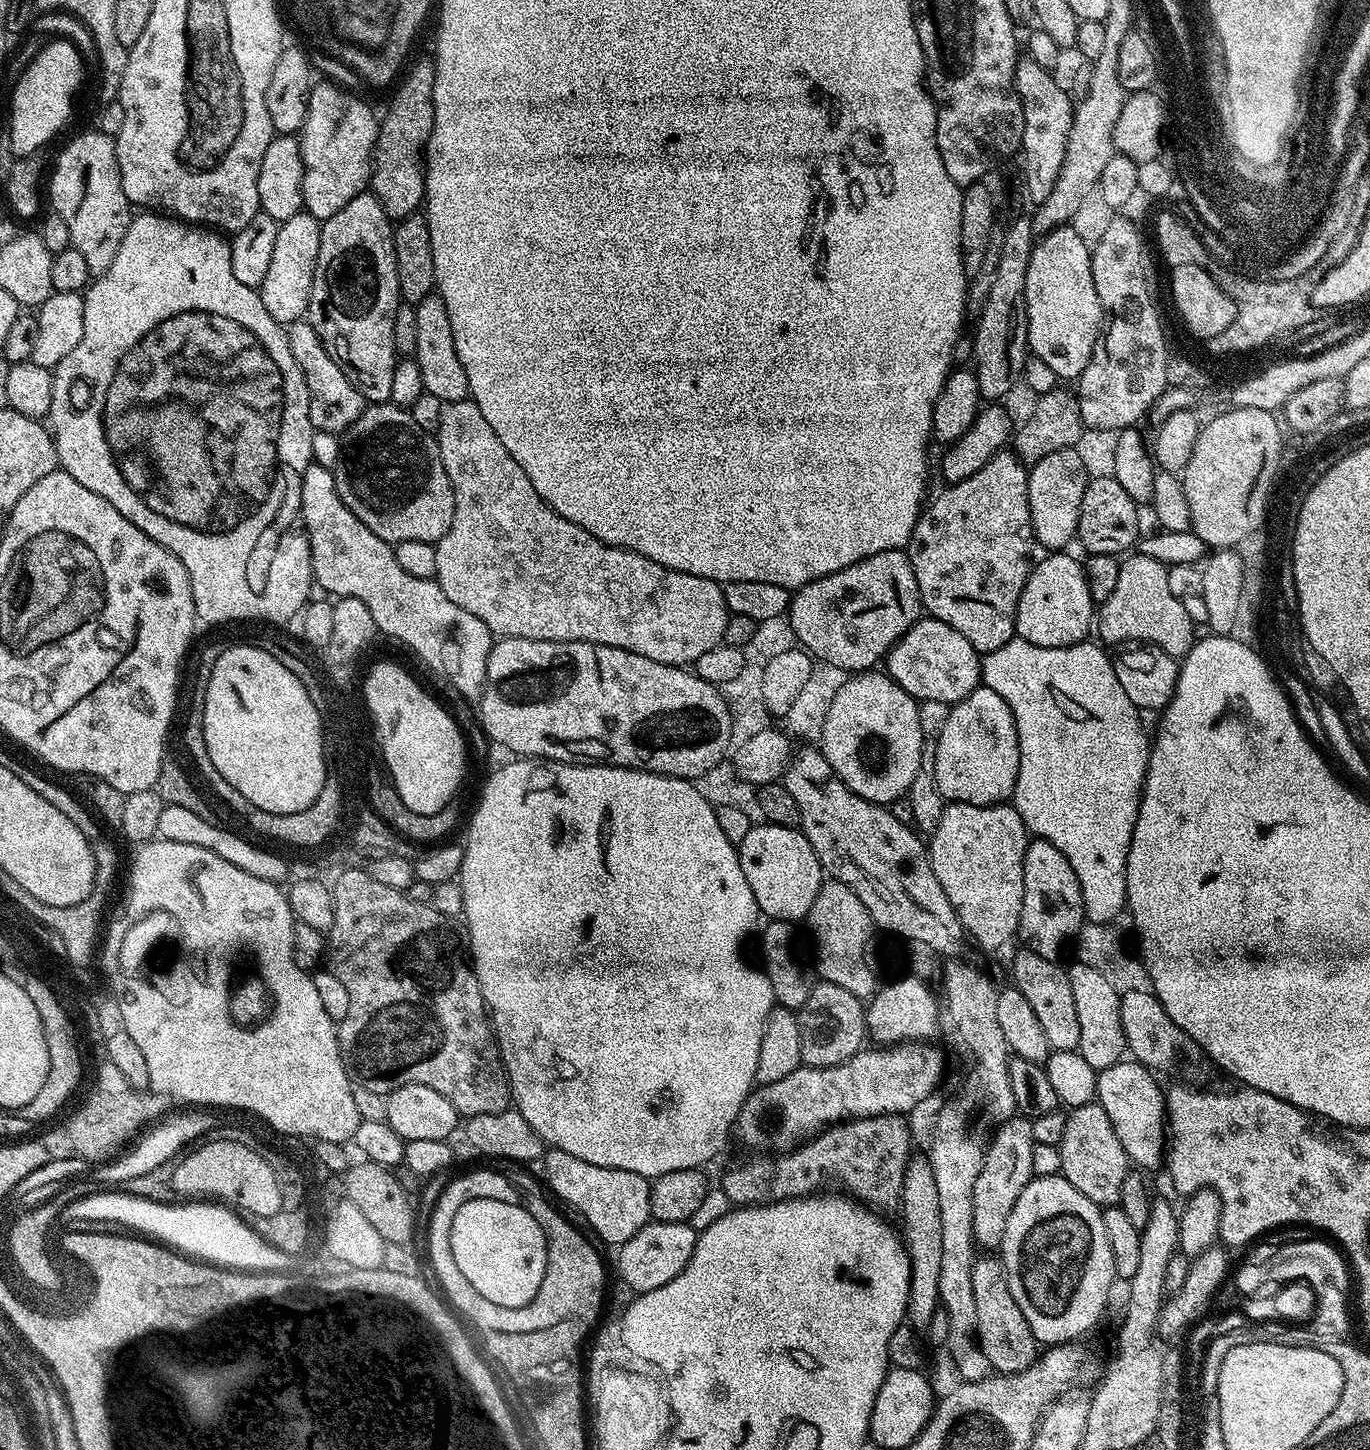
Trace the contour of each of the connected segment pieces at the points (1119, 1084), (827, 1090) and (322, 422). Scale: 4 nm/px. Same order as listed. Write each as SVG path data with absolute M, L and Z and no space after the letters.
M1125 1058L1102 1070L1096 1077L1096 1100L1106 1110L1110 1122L1114 1126L1114 1134L1118 1134L1118 1142L1122 1142L1122 1150L1126 1150L1129 1161L1137 1169L1161 1167L1166 1156L1166 1109L1164 1107L1165 1089L1160 1089L1160 1084L1155 1075L1149 1072L1142 1064L1136 1063L1131 1058Z
M905 1042L865 1047L838 1066L801 1066L794 1074L778 1078L778 1082L753 1087L735 1123L738 1132L740 1128L740 1140L746 1147L756 1148L752 1150L783 1154L797 1142L842 1120L908 1114L939 1086L944 1076L944 1052L934 1045Z
M301 318L287 325L290 354L294 354L294 362L298 362L298 370L302 370L302 378L306 378L308 397L310 398L310 422L318 432L334 432L343 434L363 414L366 401L364 396L342 374L342 370L330 358L326 346L320 341L320 335L310 326L306 318Z

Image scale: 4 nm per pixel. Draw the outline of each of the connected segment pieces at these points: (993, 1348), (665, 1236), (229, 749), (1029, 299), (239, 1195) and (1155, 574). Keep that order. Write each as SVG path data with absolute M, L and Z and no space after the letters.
M977 1255L970 1274L970 1282L974 1286L976 1342L980 1345L982 1354L986 1354L989 1369L1002 1376L1026 1370L1036 1360L1038 1341L1034 1330L1030 1330L1030 1322L1026 1322L1022 1310L1018 1310L1014 1294L1010 1294L1003 1264L995 1255Z
M658 1220L644 1224L634 1238L619 1245L615 1275L632 1287L635 1293L658 1290L658 1286L666 1286L666 1282L678 1278L678 1274L686 1270L694 1254L697 1235L688 1222L679 1224Z
M252 642L247 648L236 644L236 652L228 652L224 660L217 662L216 676L202 688L204 713L199 723L204 729L209 758L224 772L224 777L232 780L240 793L246 794L253 809L261 808L264 814L281 816L306 810L318 798L325 777L325 729L320 728L322 714L308 704L308 696L300 692L300 684L276 664L276 659L268 660L268 656L264 656L267 649Z
M1071 226L1050 230L1036 240L1030 258L1030 270L1026 270L1026 322L1028 323L1028 346L1031 355L1042 358L1061 381L1079 381L1082 370L1092 357L1096 341L1104 322L1104 311L1098 302L1098 290L1094 290L1092 253L1090 245Z
M230 1139L210 1142L201 1148L193 1147L175 1167L171 1169L170 1177L177 1197L219 1202L230 1209L255 1215L273 1215L282 1206L283 1194L274 1170L254 1150Z
M1132 555L1121 559L1116 588L1110 593L1110 598L1099 605L1099 639L1105 645L1116 644L1115 646L1129 642L1158 644L1162 650L1166 650L1166 654L1177 658L1187 656L1197 642L1198 633L1187 606L1172 593L1172 580L1167 572L1169 569L1154 558Z

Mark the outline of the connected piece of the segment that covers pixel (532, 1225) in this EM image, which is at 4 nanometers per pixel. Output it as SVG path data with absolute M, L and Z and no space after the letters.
M490 1200L466 1202L454 1217L450 1245L453 1247L454 1262L458 1262L458 1270L462 1270L466 1282L470 1282L470 1286L474 1286L482 1298L494 1302L494 1306L526 1306L526 1302L538 1294L538 1286L542 1286L542 1274L546 1274L550 1267L548 1243L542 1226L538 1226L538 1222L534 1222L531 1214L519 1203L510 1205Z

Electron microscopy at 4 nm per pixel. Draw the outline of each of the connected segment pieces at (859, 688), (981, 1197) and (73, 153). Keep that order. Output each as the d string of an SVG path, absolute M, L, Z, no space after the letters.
M869 670L849 675L830 702L818 747L838 774L838 778L847 788L854 790L854 794L875 804L890 806L907 793L922 762L922 746L926 742L926 736L924 724L920 721L920 708L918 701L898 682L892 680L887 671Z
M1018 1114L1004 1120L995 1127L993 1138L989 1139L985 1147L982 1170L974 1184L974 1197L971 1203L974 1217L974 1236L977 1245L984 1250L997 1249L1006 1230L1006 1221L1010 1218L1010 1212L1014 1203L1018 1200L1018 1194L1026 1188L1033 1177L1033 1153L1032 1120Z
M99 130L76 136L60 152L52 168L52 181L47 181L46 196L52 199L51 211L70 226L70 246L82 254L90 277L110 270L122 238L126 238L128 224L134 215L122 190L120 171L116 161L116 142Z

